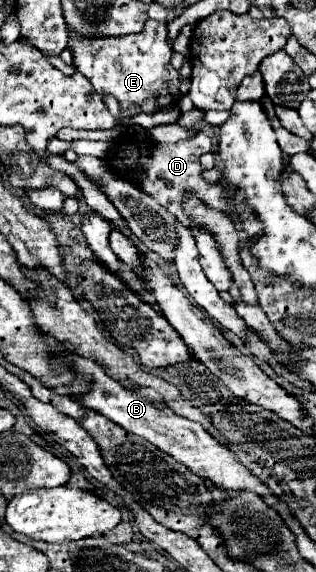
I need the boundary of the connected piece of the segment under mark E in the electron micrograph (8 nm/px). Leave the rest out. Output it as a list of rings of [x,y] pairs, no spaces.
[[[149,19],[141,33],[105,39],[75,39],[71,53],[77,71],[91,81],[99,95],[113,95],[123,111],[139,105],[143,113],[155,113],[175,105],[181,99],[181,81],[177,71],[171,67],[173,49],[167,37],[167,23]]]

